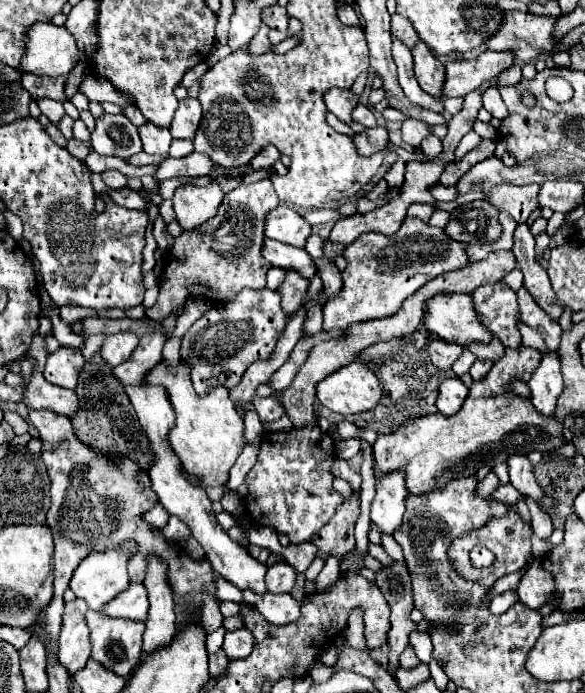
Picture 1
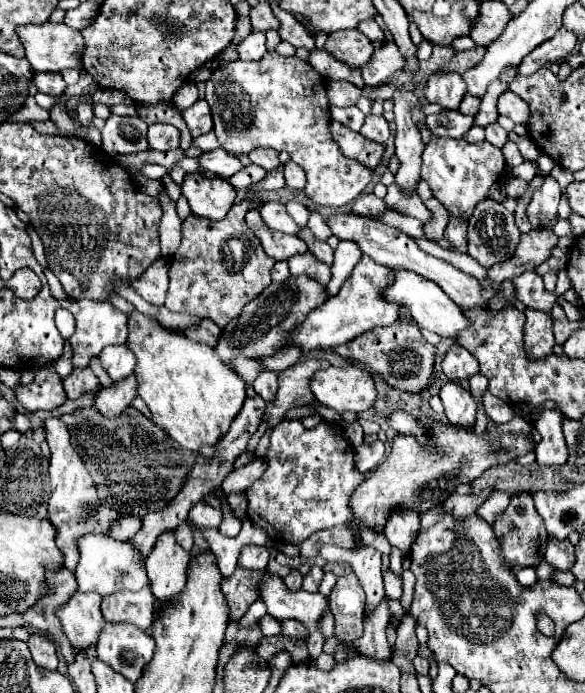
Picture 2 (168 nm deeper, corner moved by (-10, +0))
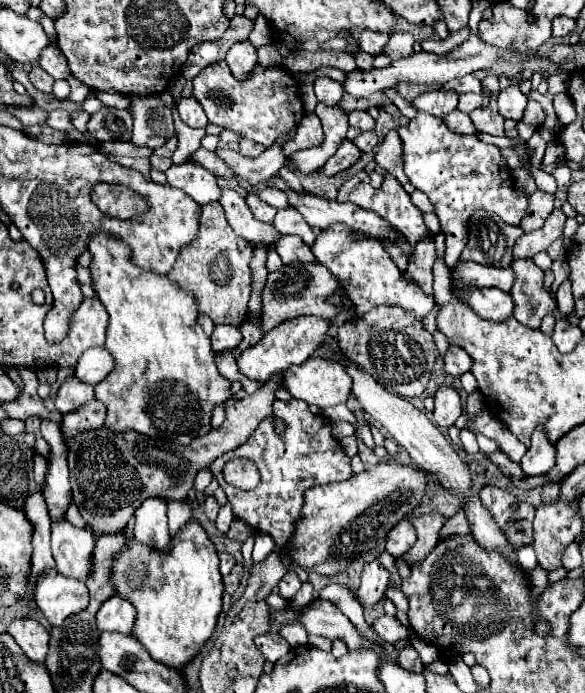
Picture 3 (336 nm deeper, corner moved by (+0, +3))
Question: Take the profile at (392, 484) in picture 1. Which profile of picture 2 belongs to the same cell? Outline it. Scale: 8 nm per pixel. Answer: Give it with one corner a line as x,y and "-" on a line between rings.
391,512
387,528
383,530
391,546
401,548
405,554
411,550
411,544
419,532
419,514
415,512

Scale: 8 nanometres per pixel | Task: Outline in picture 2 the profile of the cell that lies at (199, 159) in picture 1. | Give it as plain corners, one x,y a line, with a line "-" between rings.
221,148
205,152
197,160
199,160
201,170
211,172
213,176
221,176
221,178
231,178
235,172
239,172
243,168
243,162
239,158
227,154

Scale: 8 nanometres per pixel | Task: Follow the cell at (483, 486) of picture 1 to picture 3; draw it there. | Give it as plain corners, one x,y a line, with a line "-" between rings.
435,511
433,513
425,513
425,515
413,519
413,527
417,529
417,543
413,545
413,549
409,549
409,553
403,555
403,561
409,567
413,563
423,561
431,553
431,549
437,545
437,535
439,535
439,529
443,527
445,521
447,519
437,515

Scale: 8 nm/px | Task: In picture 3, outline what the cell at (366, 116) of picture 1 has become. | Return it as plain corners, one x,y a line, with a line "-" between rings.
363,131
357,139
355,139
355,145
359,147
361,153
371,153
375,147
377,147
377,135
375,131

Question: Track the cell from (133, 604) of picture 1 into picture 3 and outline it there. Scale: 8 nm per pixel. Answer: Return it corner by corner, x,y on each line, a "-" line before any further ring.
113,595
107,599
101,609
97,611
97,627
99,631
117,631
129,635
133,631
135,623
135,609
129,605
129,601

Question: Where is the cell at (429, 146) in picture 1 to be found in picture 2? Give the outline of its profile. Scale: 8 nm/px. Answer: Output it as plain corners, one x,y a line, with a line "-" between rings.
431,136
431,142
423,152
421,178
431,186
435,198
451,212
451,216
467,218
471,216
475,204
487,198
489,186
497,182
497,176
503,170
505,170
505,160
501,148
489,142
467,144
465,140

